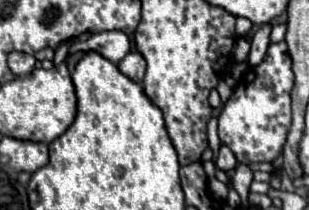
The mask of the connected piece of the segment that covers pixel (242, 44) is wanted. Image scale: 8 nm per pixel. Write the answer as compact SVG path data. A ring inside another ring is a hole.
M240 37L239 39L237 39L232 49L234 60L236 62L246 61L249 51L250 43L246 39L244 39L244 37Z

